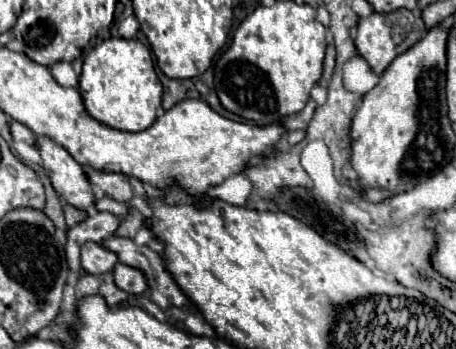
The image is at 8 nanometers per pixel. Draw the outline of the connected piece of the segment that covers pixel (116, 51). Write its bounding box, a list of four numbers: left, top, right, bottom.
[79,38,163,132]

